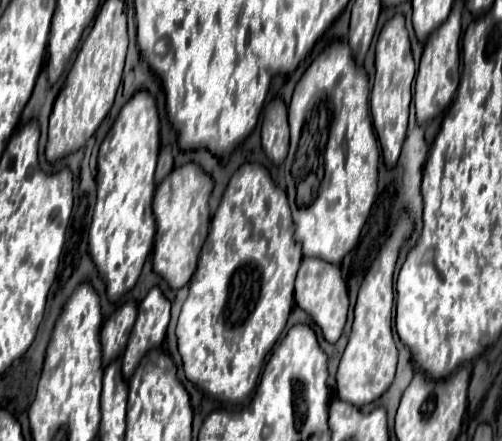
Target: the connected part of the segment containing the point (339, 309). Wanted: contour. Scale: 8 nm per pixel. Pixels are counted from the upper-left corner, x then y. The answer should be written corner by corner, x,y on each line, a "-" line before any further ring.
305,257
301,261
301,269
299,269
297,281
295,281
295,301
321,327
323,337
329,343
339,341
343,327
345,327
345,321
347,321
349,297
347,297
345,281
341,277
341,269
337,265
329,265
327,261

